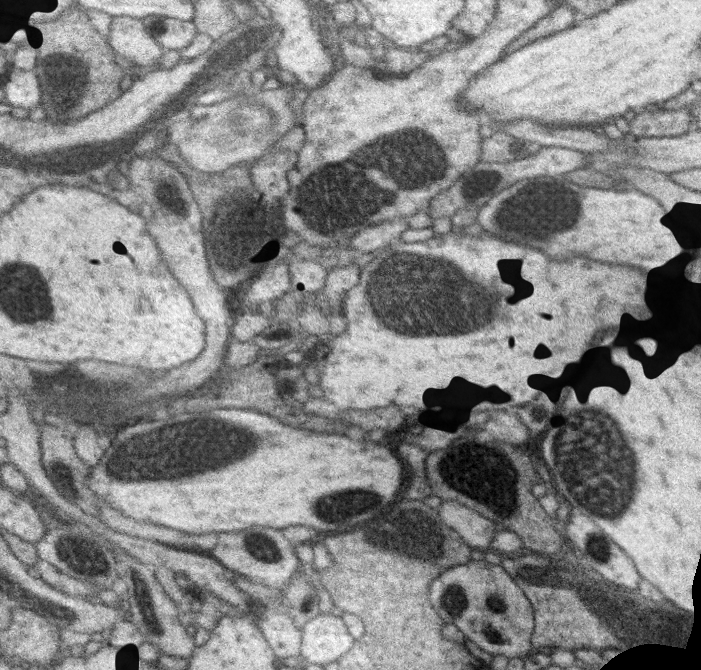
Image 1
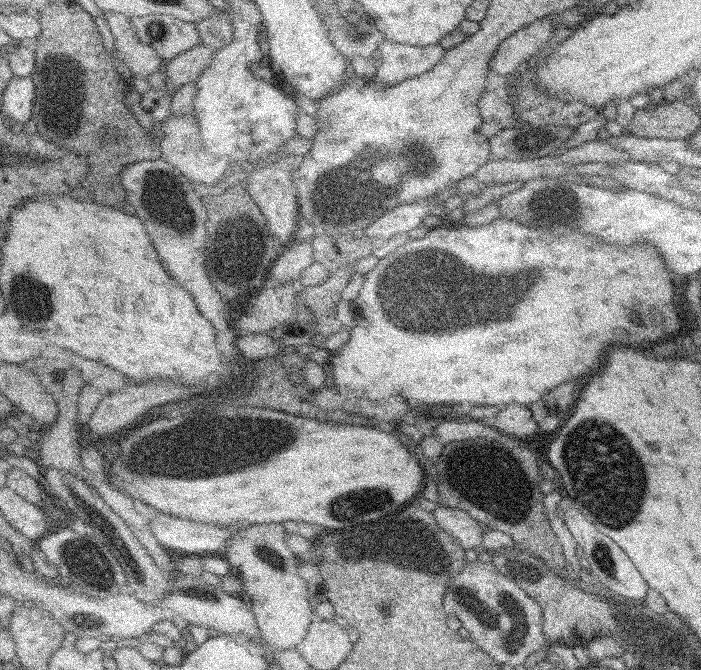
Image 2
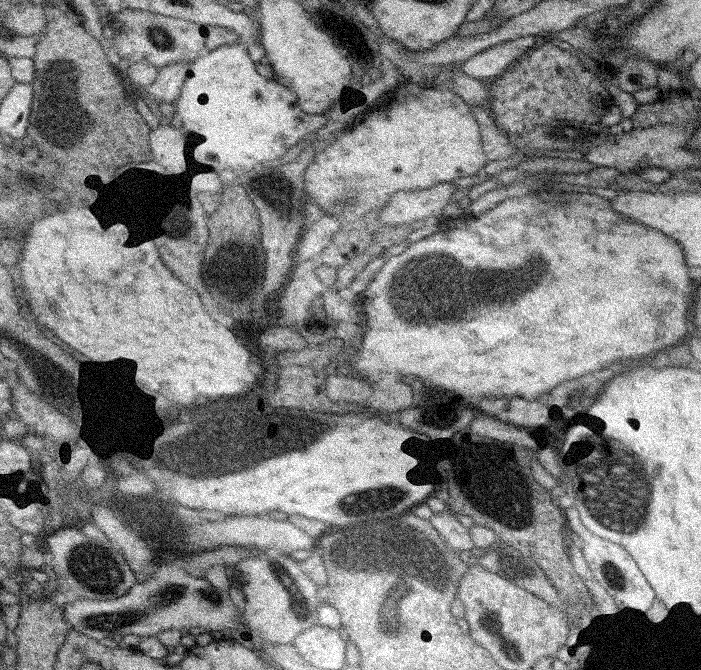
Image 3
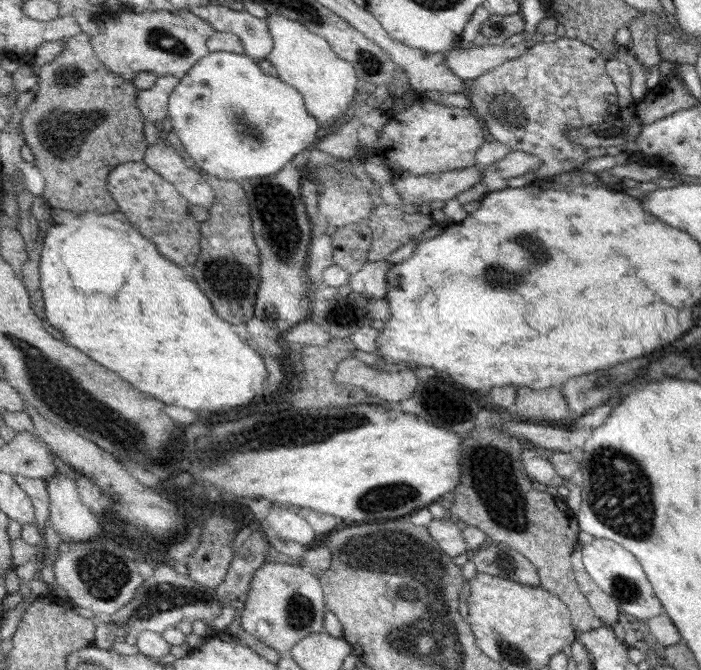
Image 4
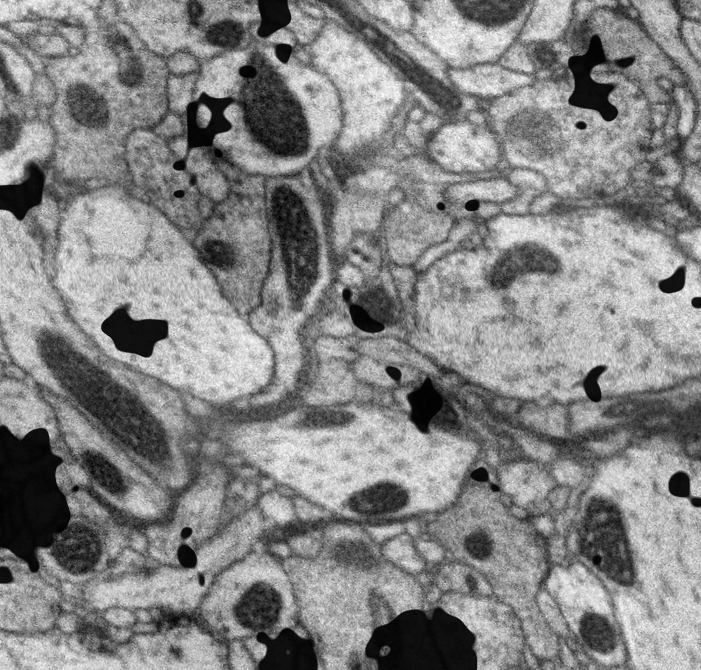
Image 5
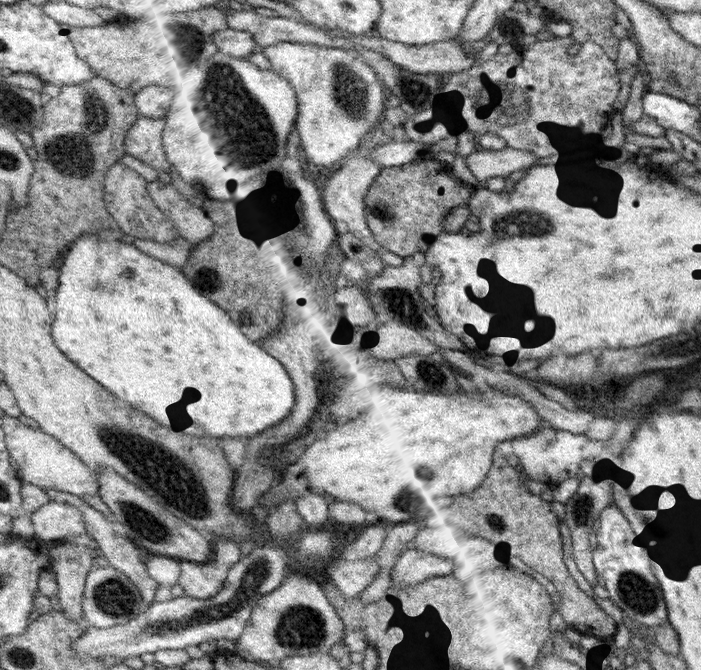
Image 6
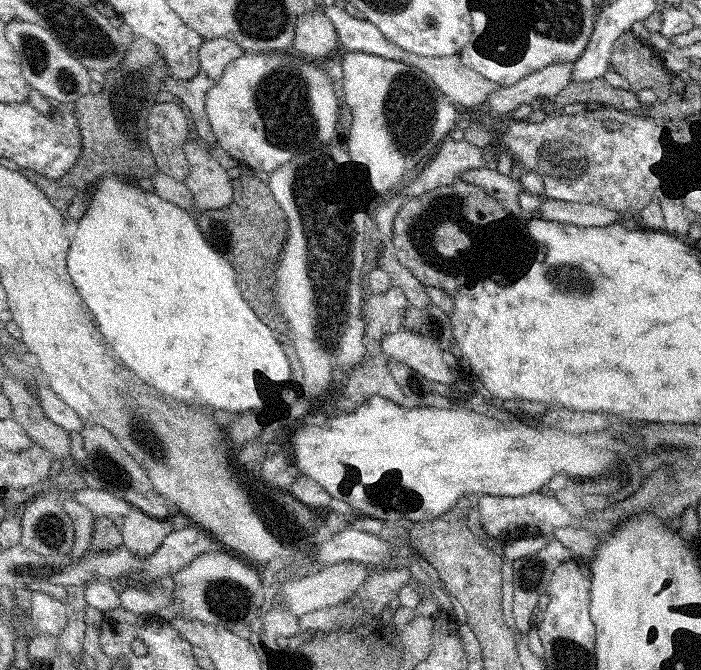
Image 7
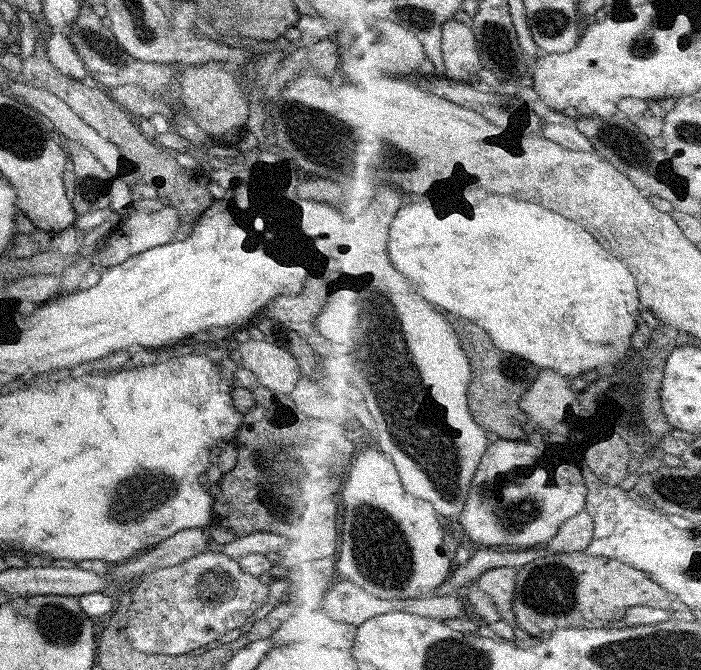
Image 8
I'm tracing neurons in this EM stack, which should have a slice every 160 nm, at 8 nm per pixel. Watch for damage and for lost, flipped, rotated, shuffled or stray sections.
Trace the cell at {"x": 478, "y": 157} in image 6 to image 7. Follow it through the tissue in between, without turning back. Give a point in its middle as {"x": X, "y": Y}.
{"x": 590, "y": 216}

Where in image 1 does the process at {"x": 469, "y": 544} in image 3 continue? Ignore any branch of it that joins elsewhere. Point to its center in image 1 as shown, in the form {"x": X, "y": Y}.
{"x": 479, "y": 531}

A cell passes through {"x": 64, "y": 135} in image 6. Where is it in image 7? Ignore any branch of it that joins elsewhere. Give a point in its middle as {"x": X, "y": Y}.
{"x": 114, "y": 123}

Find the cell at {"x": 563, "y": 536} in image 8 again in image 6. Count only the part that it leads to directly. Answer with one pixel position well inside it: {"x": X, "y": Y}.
{"x": 154, "y": 101}

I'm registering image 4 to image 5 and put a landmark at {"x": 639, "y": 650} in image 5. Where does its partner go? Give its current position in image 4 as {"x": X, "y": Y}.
{"x": 679, "y": 608}

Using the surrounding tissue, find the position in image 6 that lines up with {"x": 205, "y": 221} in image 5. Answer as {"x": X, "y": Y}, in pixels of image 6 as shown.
{"x": 195, "y": 249}

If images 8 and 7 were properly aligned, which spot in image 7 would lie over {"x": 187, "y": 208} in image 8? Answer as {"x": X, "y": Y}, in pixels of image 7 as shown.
{"x": 449, "y": 522}

